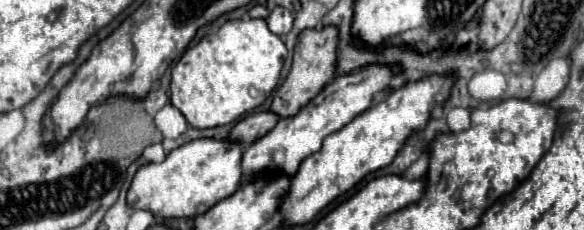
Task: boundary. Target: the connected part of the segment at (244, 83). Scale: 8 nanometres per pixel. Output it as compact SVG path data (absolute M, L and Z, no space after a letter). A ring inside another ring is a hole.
M234 19L226 21L216 33L204 35L202 41L188 47L180 61L172 67L170 79L170 101L180 109L186 121L194 129L208 129L236 121L240 115L256 109L266 101L272 89L278 85L282 63L286 55L286 45L278 35L274 35L264 19Z

